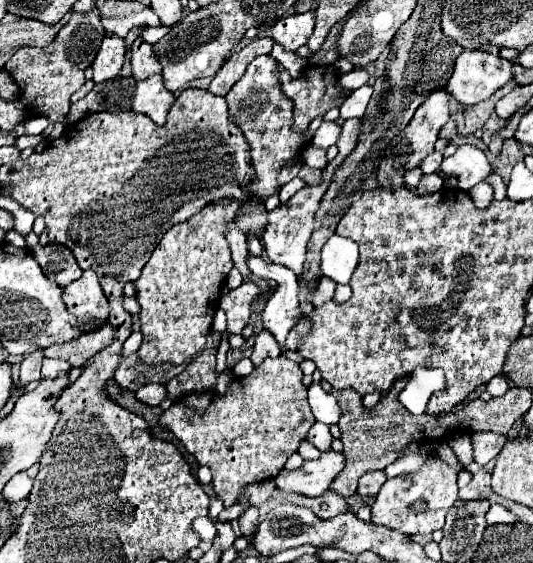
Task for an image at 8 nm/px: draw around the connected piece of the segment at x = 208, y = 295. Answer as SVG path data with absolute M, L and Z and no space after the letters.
M217 200L209 204L193 218L171 226L153 250L141 276L133 282L137 290L135 300L141 306L143 342L137 356L143 364L183 364L203 352L213 316L219 308L221 286L225 286L233 268L225 240L227 224L235 224L235 216L243 204L243 200Z

